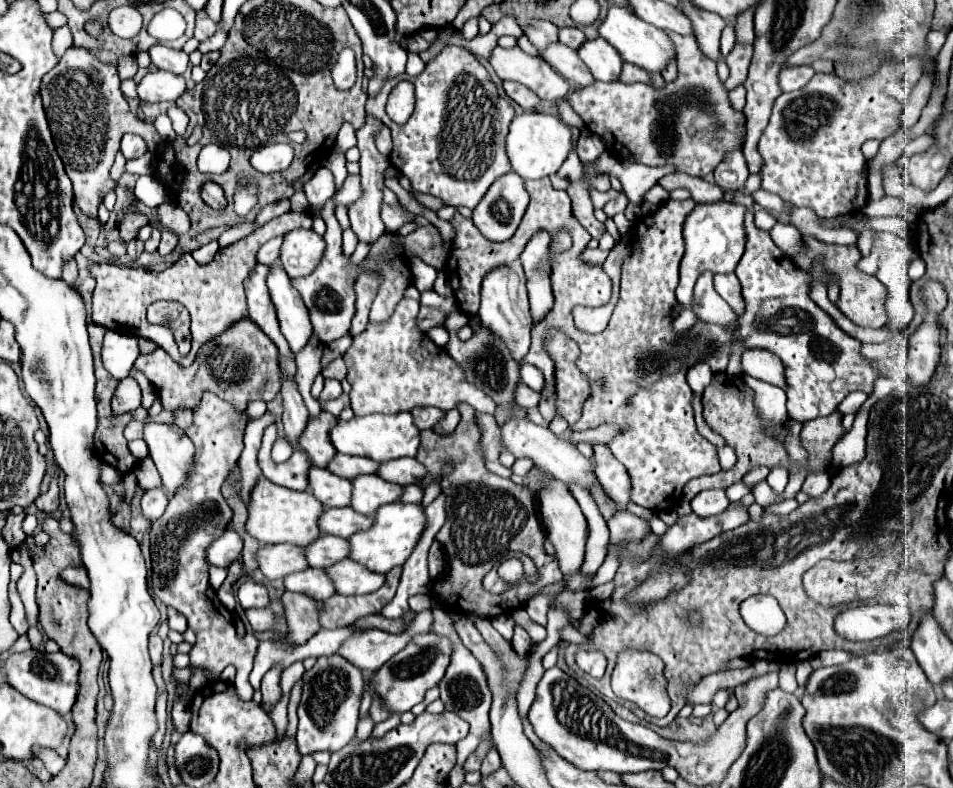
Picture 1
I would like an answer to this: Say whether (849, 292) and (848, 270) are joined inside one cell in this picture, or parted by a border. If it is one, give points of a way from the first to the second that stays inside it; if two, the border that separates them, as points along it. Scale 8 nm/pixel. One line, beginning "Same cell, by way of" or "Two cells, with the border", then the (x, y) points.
Same cell, by way of (846, 281)

